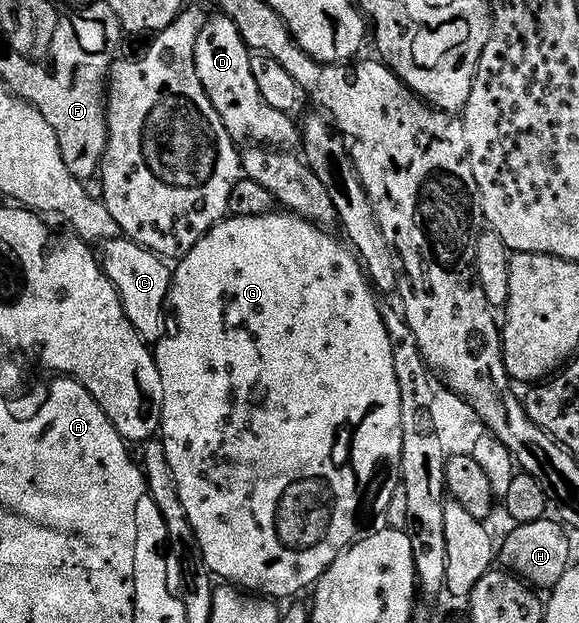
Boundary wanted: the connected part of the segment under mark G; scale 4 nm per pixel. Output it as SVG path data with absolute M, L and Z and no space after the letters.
M275 210L263 216L253 216L252 218L230 216L215 225L190 253L177 261L170 281L168 304L172 309L173 319L174 316L178 319L178 336L167 335L159 340L153 349L154 361L160 370L160 382L164 382L164 406L162 407L160 439L164 450L168 454L168 466L172 466L172 474L176 478L176 486L180 490L180 502L184 502L184 514L188 514L188 522L194 531L196 547L202 554L202 561L206 563L207 569L215 577L218 575L222 579L219 581L225 582L230 586L237 586L251 594L261 594L266 598L294 596L297 592L304 591L305 588L307 590L313 589L317 585L319 578L328 570L328 566L332 566L332 561L335 558L340 558L340 554L346 551L350 545L373 537L380 521L385 519L392 496L401 483L402 430L400 387L397 386L396 369L393 366L392 341L389 338L388 330L385 328L385 322L382 320L379 297L370 283L370 278L366 274L362 261L341 239L338 241L334 235L333 231L319 228L317 224L304 219L303 216L296 216L293 212L285 210Z

